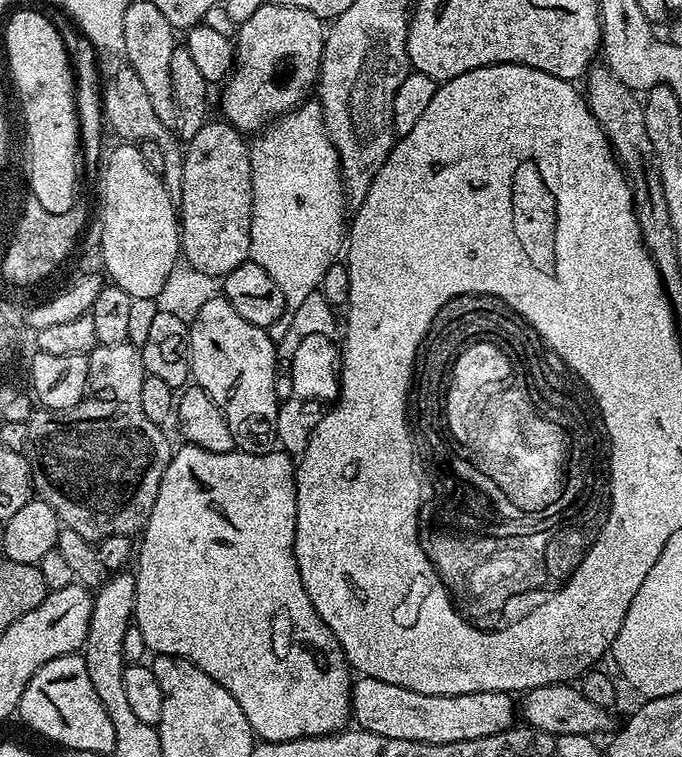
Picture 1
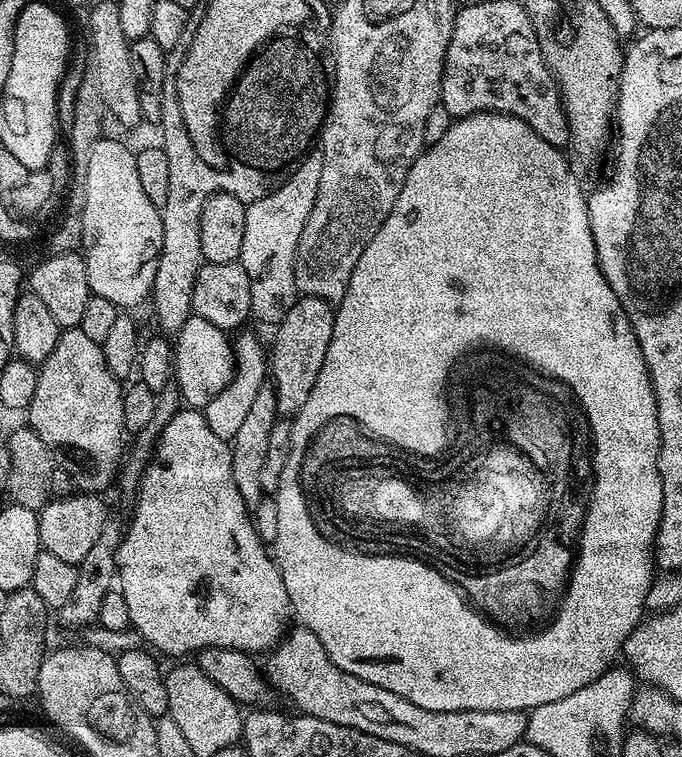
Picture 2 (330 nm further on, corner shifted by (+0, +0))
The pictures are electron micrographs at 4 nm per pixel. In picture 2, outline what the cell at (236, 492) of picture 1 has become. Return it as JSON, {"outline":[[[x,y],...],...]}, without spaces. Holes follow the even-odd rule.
{"outline":[[[178,410],[170,422],[160,431],[160,439],[144,469],[144,476],[140,480],[140,489],[137,490],[134,503],[136,509],[132,512],[132,521],[127,521],[126,531],[121,545],[118,546],[116,556],[116,574],[118,577],[118,590],[122,598],[126,598],[126,606],[130,610],[130,622],[137,637],[145,645],[151,646],[157,653],[165,652],[168,656],[184,658],[202,648],[233,648],[239,652],[249,654],[267,653],[284,639],[289,631],[288,616],[290,620],[290,605],[286,594],[286,582],[282,582],[280,567],[266,549],[265,541],[260,539],[256,532],[253,517],[242,502],[242,494],[238,494],[238,486],[234,486],[234,470],[232,469],[232,449],[229,441],[218,438],[214,430],[206,422],[203,411]]]}

